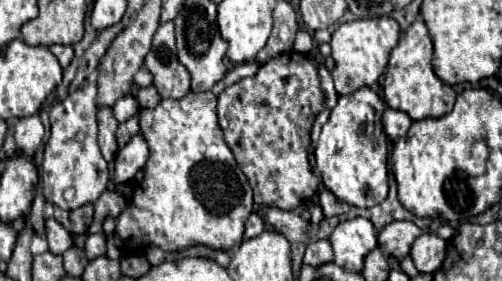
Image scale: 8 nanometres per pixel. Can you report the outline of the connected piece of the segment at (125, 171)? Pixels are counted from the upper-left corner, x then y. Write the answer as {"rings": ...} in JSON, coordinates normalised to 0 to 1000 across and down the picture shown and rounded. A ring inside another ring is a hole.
{"rings":[[[281,473],[265,480],[261,502],[233,537],[229,552],[229,623],[225,623],[225,644],[229,651],[253,651],[265,637],[265,623],[285,601],[289,573],[297,559],[297,530],[293,530],[293,509],[285,495]]]}

